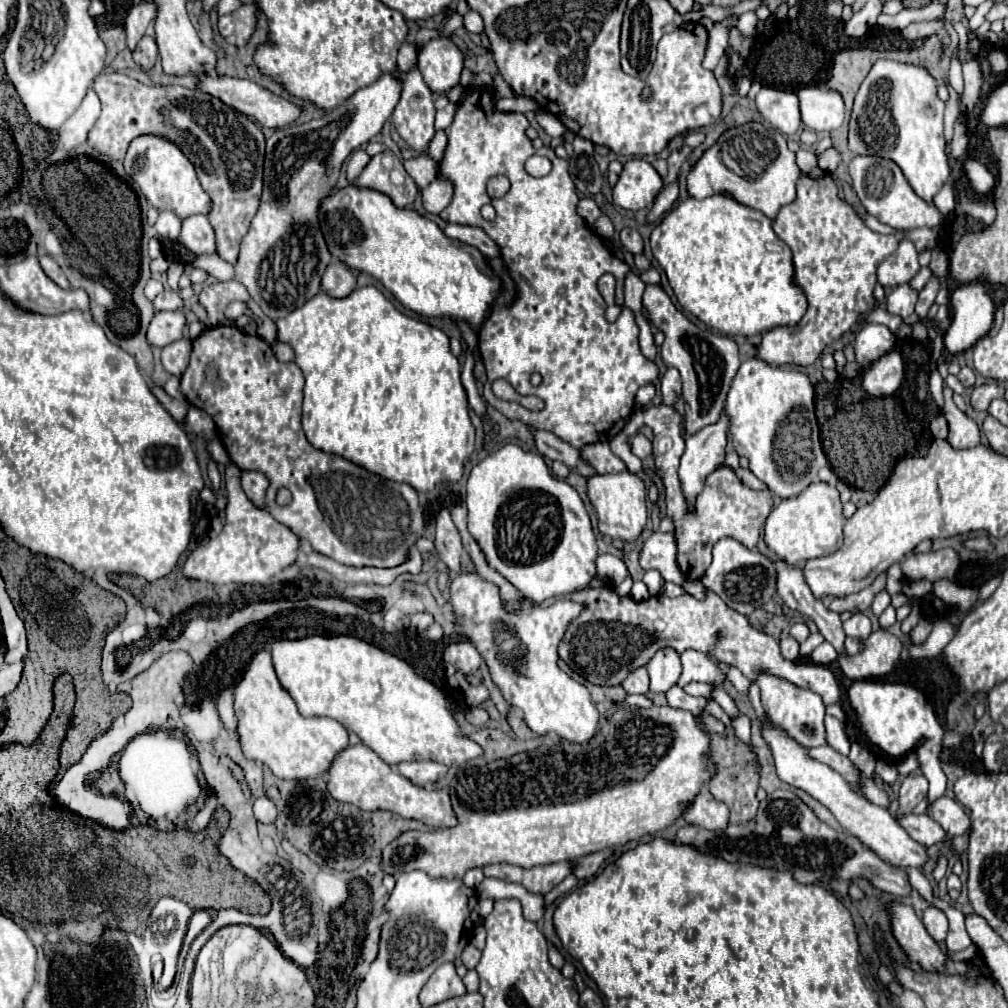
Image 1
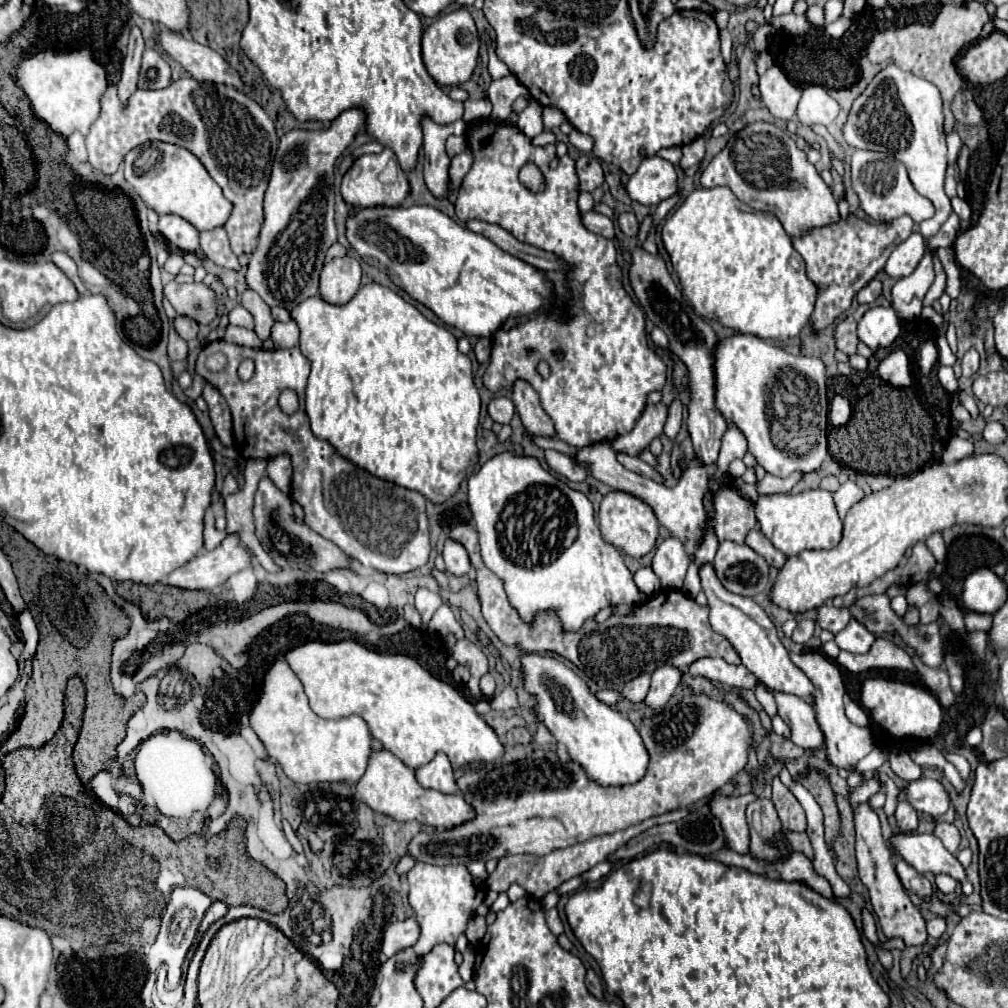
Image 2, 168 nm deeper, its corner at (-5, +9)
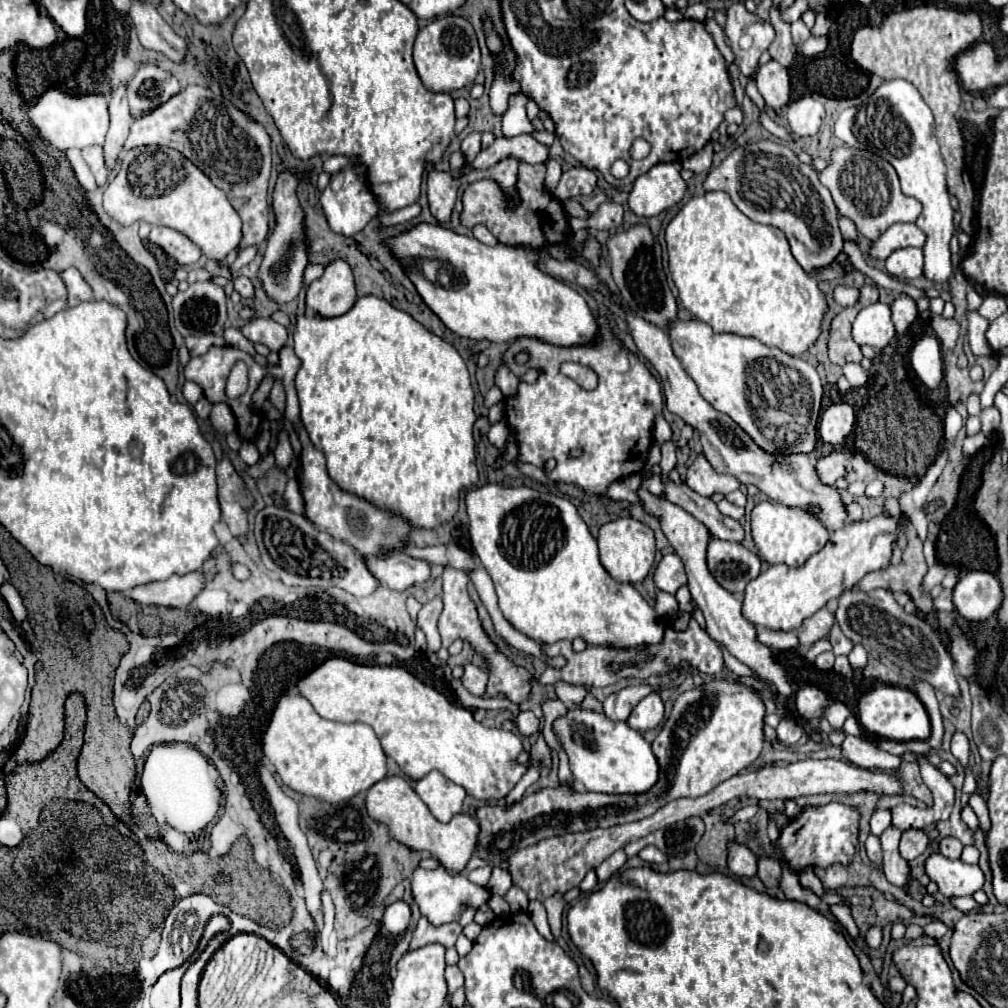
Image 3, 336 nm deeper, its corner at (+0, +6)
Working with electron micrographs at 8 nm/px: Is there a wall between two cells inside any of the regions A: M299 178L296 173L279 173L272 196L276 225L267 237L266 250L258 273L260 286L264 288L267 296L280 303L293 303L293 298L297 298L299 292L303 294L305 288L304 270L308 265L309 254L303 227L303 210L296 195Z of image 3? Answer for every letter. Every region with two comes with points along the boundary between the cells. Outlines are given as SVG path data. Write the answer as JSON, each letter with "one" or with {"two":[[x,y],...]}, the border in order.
{"A":"one"}

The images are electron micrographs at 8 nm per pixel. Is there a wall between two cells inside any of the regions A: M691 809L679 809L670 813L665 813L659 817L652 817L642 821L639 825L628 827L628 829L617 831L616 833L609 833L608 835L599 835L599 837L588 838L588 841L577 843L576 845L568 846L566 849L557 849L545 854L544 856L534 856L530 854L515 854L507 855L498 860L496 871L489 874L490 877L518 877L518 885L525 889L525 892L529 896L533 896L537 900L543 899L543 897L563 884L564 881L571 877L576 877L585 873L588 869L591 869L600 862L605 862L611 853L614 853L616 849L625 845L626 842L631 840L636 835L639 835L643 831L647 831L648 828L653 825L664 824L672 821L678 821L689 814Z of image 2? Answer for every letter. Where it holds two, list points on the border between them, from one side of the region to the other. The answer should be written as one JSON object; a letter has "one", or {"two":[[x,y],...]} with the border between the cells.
{"A":"one"}

